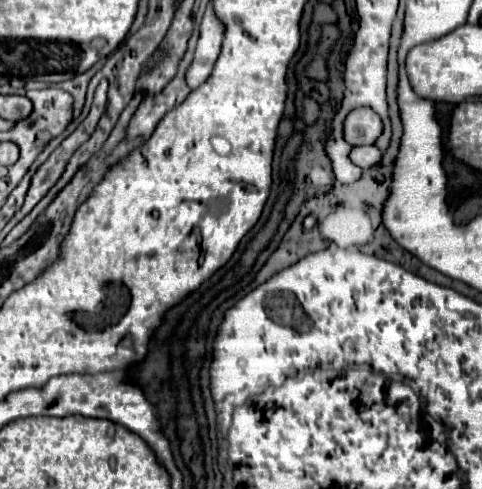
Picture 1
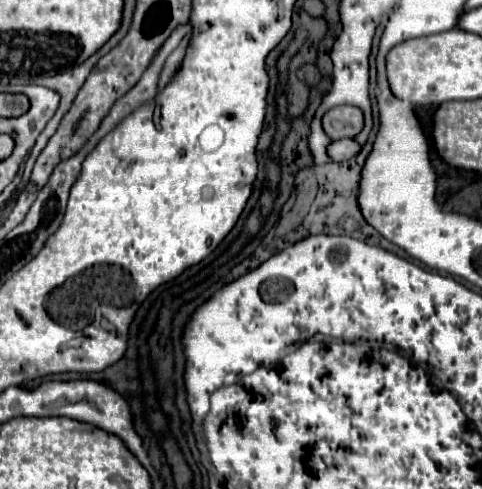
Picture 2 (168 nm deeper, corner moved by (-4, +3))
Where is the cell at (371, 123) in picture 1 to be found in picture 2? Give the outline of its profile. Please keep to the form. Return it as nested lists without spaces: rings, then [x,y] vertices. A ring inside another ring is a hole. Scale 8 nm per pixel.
[[[352,105],[334,107],[324,115],[322,125],[332,139],[354,139],[364,129],[364,113]]]

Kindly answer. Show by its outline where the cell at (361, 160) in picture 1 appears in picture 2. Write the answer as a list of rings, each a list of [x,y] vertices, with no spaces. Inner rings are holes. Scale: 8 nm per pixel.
[[[338,139],[332,141],[332,147],[328,147],[328,155],[332,155],[334,161],[348,161],[360,153],[362,145],[354,139]]]

